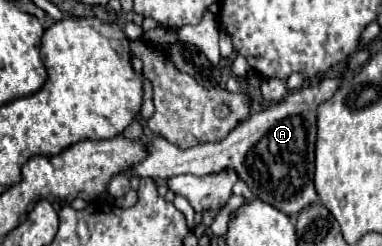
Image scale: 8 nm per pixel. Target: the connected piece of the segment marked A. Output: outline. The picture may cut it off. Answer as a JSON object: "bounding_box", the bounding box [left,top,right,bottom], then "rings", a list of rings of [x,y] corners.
{"bounding_box":[122,75,342,217],"rings":[[[342,75],[322,77],[290,91],[286,99],[276,105],[262,109],[260,113],[250,115],[238,127],[234,127],[222,141],[198,143],[188,149],[180,149],[164,137],[152,137],[146,141],[146,157],[130,169],[122,171],[130,177],[152,177],[168,179],[176,175],[212,175],[232,169],[240,181],[244,181],[252,195],[264,203],[280,209],[288,217],[298,215],[302,209],[318,201],[312,173],[314,173],[314,143],[316,143],[316,109],[320,103],[328,101],[340,87]]]}

